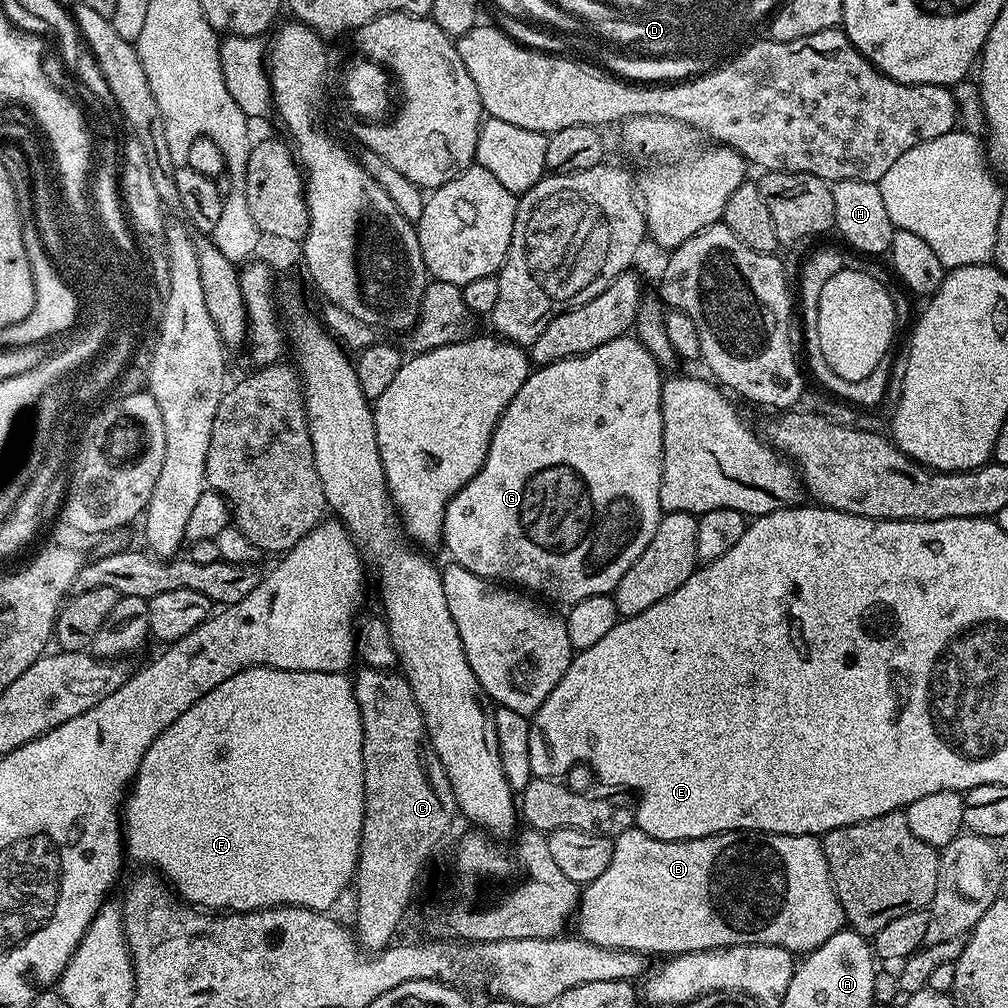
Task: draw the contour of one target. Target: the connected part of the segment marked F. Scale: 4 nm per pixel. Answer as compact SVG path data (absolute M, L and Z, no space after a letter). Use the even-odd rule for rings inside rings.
M257 666L244 668L238 674L226 678L210 694L206 694L186 714L182 714L169 726L159 738L148 748L148 753L142 758L140 768L136 772L136 779L130 785L130 791L126 796L126 803L122 808L122 835L126 845L126 852L132 856L140 866L151 866L153 869L162 870L169 885L178 893L179 899L205 910L227 910L230 912L253 912L259 908L309 908L321 914L327 913L328 908L344 892L344 887L353 883L356 874L356 859L360 857L360 835L364 825L364 767L362 766L362 746L364 735L362 734L362 718L358 710L356 692L352 689L352 680L343 672L287 672L277 668Z

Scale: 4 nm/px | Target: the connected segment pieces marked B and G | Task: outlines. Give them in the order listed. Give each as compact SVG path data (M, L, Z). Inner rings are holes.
M638 827L627 828L621 836L615 837L612 845L612 857L610 858L610 866L606 866L606 870L602 870L602 874L598 874L598 878L594 878L592 884L583 885L580 893L580 903L576 910L574 917L574 924L580 927L578 932L579 939L588 940L589 943L594 946L602 946L603 948L617 948L623 952L639 952L641 954L647 954L647 952L668 952L664 954L679 954L681 952L705 952L711 948L723 948L725 946L731 946L734 944L773 944L779 948L784 948L788 952L793 954L807 954L813 952L818 946L822 946L826 942L826 938L834 938L834 934L845 931L846 921L844 919L844 911L842 906L838 902L836 897L836 891L832 885L832 879L830 878L830 870L828 869L828 863L824 857L823 843L815 836L803 836L802 834L778 834L777 832L753 832L751 830L746 832L719 832L713 836L707 836L706 838L694 838L693 840L659 840L658 838L650 838L650 834L646 834L642 829Z
M625 334L618 338L614 338L610 342L598 346L593 352L587 352L584 356L572 356L569 360L559 360L553 364L545 364L537 367L535 370L529 371L526 382L520 387L518 394L514 394L510 406L506 406L502 418L494 430L492 441L488 447L488 456L484 460L484 465L480 467L478 474L474 474L472 481L470 481L470 483L449 502L448 509L444 511L442 544L445 544L445 546L448 547L448 552L452 555L449 557L451 557L455 563L466 566L466 570L470 570L474 574L483 576L486 580L493 582L511 582L513 585L519 586L521 589L527 590L529 593L535 594L537 597L545 596L545 598L540 597L545 601L557 600L558 603L564 604L563 606L571 606L578 602L582 602L582 598L594 598L595 596L607 596L615 593L618 582L622 582L622 574L626 574L626 570L630 570L630 566L634 566L634 562L638 562L642 550L646 550L646 546L650 546L650 538L654 538L654 530L658 530L658 526L660 525L660 517L662 515L662 509L660 506L660 471L662 470L662 462L660 461L662 458L662 410L660 409L660 385L662 383L662 375L660 376L660 372L662 372L661 365L656 363L656 359L648 353L646 346L642 346L640 341L632 334Z

